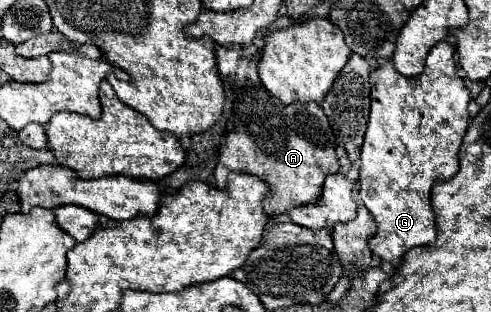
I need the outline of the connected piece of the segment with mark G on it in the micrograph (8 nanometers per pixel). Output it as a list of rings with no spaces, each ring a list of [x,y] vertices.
[[[441,41],[431,49],[425,63],[425,71],[419,77],[403,77],[393,69],[391,61],[387,61],[377,71],[373,71],[369,79],[371,115],[361,147],[359,199],[377,223],[377,231],[369,239],[369,247],[381,261],[389,263],[393,271],[401,267],[401,259],[409,249],[435,243],[437,221],[431,207],[431,189],[435,181],[447,181],[459,169],[459,147],[469,127],[467,103],[471,101],[471,95],[463,79],[457,75],[453,53],[455,47],[447,41]]]

